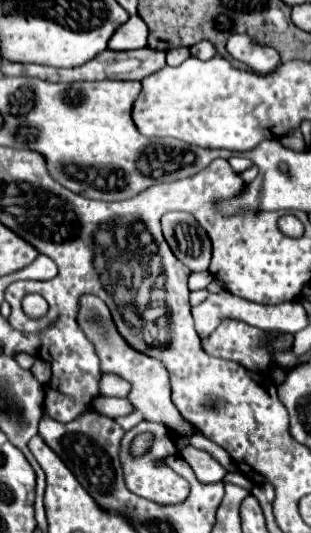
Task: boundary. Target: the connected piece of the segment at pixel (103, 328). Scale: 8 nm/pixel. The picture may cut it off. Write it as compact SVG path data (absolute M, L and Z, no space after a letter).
M84 294L80 296L78 300L78 326L82 328L82 332L86 334L86 338L94 344L96 348L96 354L100 358L100 370L102 372L116 372L118 376L122 376L124 380L128 380L132 384L132 390L128 394L128 400L132 404L132 412L126 414L126 416L120 416L116 418L116 422L124 428L124 430L130 430L132 426L136 426L138 422L142 420L150 420L150 422L160 422L164 424L168 430L172 430L176 436L184 438L184 436L192 436L194 434L194 428L190 422L186 422L178 408L172 404L170 400L170 376L165 366L154 356L148 356L144 352L138 352L136 348L132 348L124 338L122 334L118 332L116 324L114 324L114 318L108 310L108 306L98 298L98 296L92 296L92 294Z

